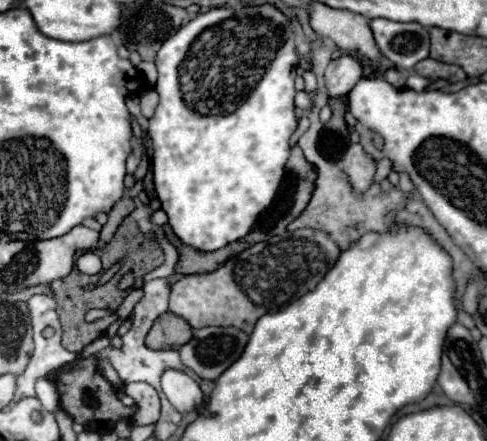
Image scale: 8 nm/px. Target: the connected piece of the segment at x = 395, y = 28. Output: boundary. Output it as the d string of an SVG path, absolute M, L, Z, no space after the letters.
M373 18L369 24L379 50L399 68L411 72L417 62L429 56L429 34L421 24L401 24L387 18Z

